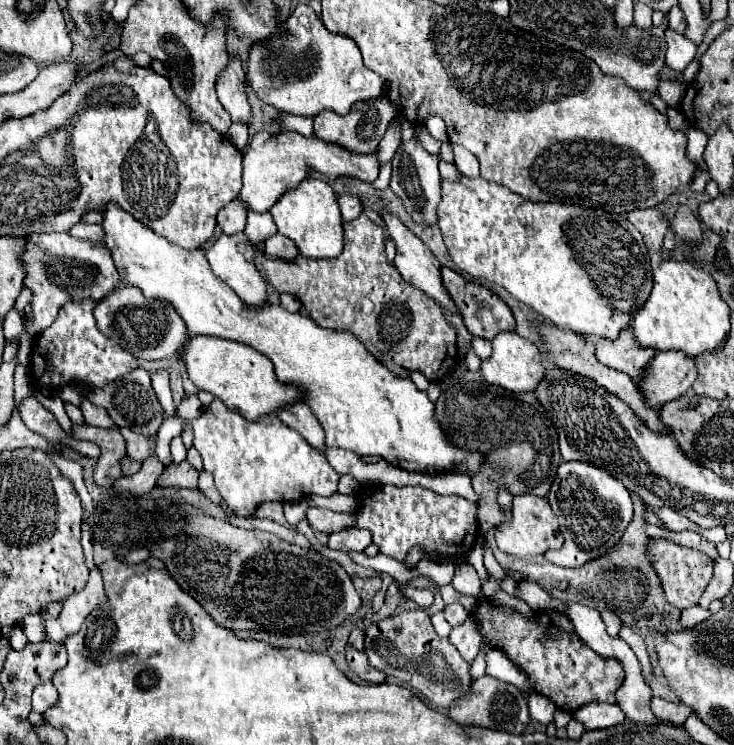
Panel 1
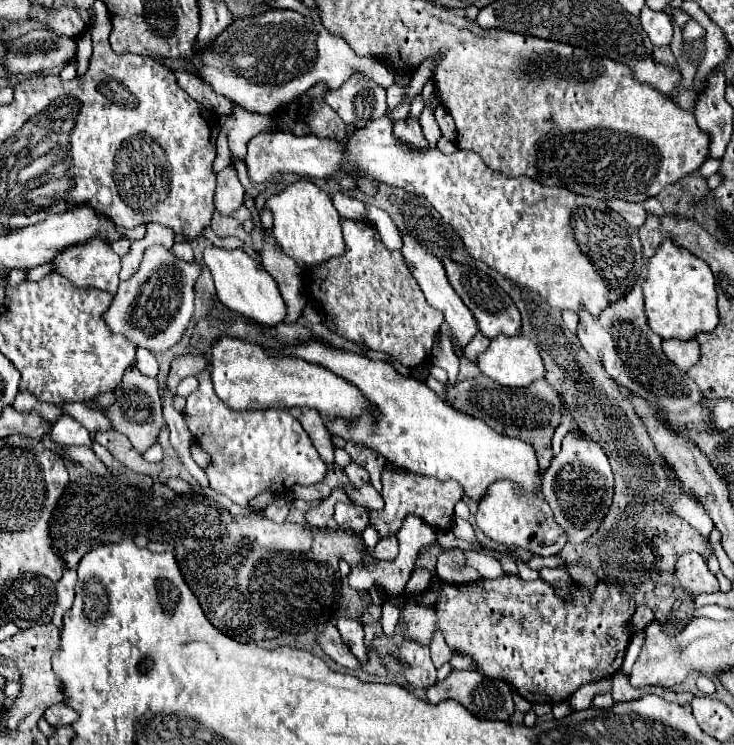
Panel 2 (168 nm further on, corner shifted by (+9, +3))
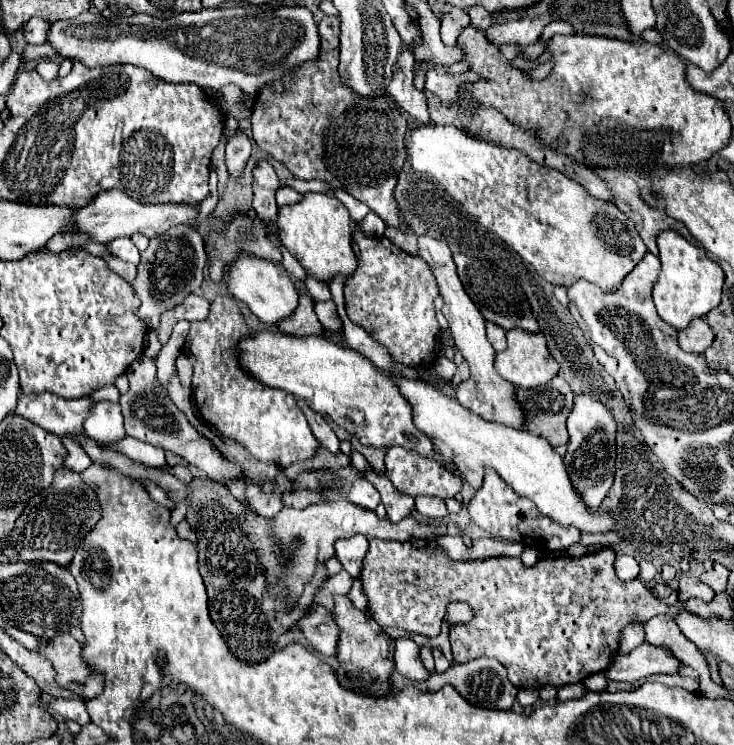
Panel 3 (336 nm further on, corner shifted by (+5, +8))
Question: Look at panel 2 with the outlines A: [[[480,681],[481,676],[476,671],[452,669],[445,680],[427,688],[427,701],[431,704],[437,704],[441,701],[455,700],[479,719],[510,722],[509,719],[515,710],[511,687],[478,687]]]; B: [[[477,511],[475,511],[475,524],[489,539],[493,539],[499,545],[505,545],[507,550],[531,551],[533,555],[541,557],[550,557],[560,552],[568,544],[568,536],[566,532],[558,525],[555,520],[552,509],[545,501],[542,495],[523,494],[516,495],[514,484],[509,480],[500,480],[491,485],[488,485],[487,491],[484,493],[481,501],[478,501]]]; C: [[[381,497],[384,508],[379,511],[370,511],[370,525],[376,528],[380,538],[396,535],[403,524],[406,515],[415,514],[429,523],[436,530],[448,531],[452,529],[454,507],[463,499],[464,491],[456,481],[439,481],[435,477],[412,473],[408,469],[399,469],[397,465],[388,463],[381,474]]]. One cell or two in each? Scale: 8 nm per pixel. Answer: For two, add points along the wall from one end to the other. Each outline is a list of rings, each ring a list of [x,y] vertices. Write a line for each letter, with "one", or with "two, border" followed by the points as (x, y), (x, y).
A: one
B: one
C: one

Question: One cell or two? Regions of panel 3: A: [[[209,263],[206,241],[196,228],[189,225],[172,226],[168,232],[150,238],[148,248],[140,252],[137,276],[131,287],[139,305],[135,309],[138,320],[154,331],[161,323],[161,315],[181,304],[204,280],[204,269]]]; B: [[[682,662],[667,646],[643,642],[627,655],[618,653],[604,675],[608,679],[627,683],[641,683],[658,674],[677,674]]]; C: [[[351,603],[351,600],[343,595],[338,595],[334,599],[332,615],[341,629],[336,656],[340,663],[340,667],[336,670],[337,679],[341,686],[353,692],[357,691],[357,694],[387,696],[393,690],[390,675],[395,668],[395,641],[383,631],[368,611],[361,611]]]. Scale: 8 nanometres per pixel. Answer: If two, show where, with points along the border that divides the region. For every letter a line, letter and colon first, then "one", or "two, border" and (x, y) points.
A: one
B: one
C: one

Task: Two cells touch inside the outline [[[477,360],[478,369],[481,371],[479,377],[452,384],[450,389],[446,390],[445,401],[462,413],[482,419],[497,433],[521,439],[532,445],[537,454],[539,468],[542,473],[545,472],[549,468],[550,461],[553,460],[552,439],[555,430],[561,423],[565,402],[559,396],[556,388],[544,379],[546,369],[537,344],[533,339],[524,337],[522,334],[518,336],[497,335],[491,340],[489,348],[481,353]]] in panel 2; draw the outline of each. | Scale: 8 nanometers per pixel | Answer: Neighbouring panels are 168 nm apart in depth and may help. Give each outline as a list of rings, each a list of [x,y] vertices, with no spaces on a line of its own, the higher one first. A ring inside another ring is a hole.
[[[497,335],[491,340],[489,348],[477,358],[478,369],[482,375],[491,378],[504,387],[528,387],[534,381],[544,378],[546,369],[539,348],[533,339],[518,336]]]
[[[480,374],[479,377],[452,384],[450,389],[446,390],[444,398],[454,409],[482,419],[497,433],[529,443],[535,449],[541,472],[549,468],[554,456],[552,439],[561,423],[565,402],[546,379],[538,379],[528,387],[512,388],[501,386],[486,375]]]

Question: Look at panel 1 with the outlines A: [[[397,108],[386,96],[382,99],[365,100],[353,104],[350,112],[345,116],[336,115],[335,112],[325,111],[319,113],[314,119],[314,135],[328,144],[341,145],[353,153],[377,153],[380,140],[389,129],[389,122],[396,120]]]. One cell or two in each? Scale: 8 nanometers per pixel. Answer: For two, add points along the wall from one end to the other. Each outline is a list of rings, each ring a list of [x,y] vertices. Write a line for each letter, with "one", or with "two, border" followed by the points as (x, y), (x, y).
A: one

